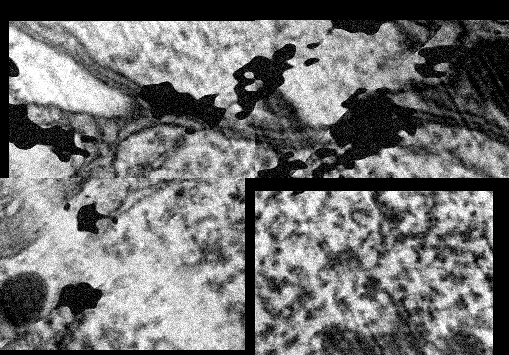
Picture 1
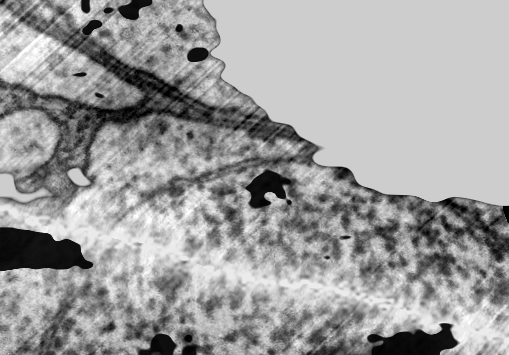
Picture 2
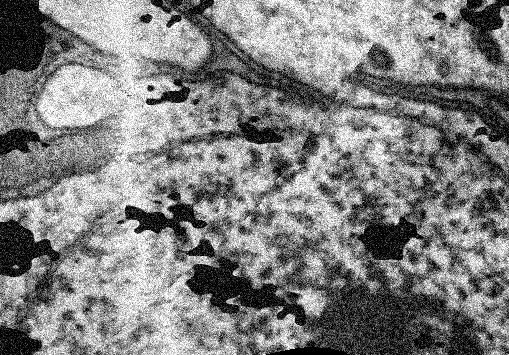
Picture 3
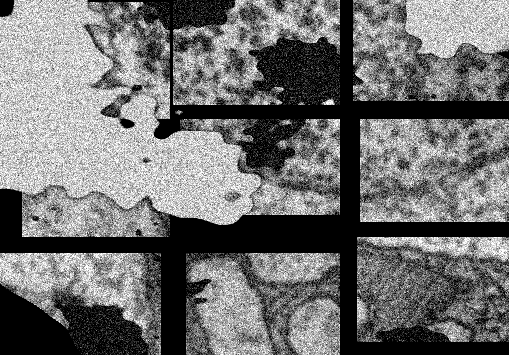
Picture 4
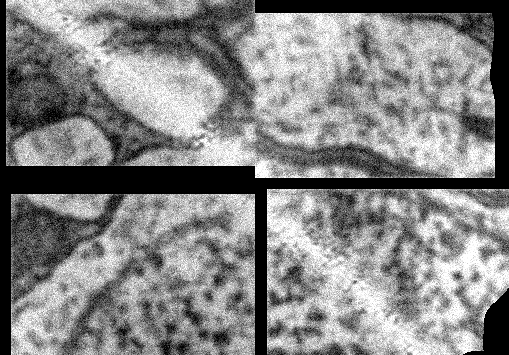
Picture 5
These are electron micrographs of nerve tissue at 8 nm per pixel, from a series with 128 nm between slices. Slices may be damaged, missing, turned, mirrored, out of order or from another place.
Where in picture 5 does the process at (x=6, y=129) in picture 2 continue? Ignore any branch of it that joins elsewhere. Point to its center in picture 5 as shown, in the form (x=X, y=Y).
(x=73, y=154)

